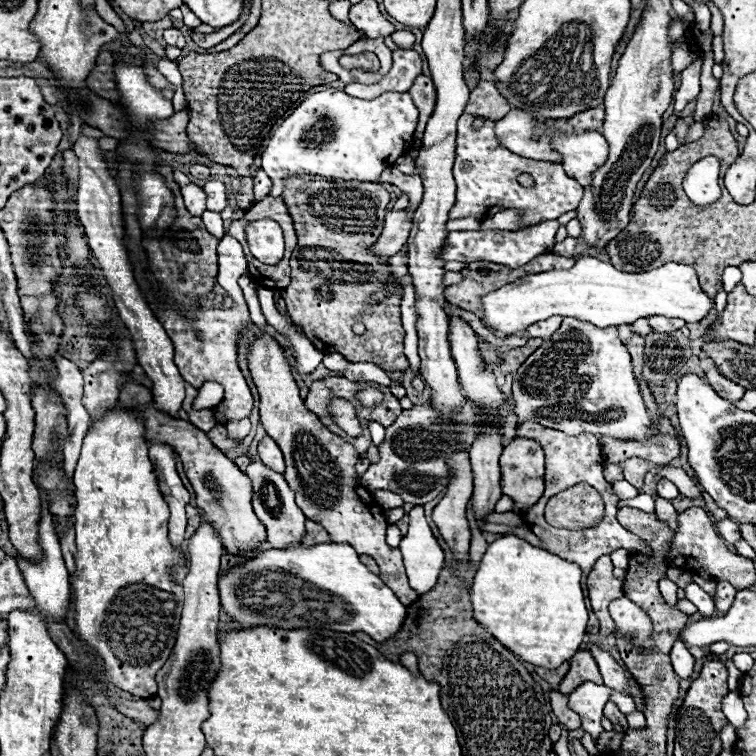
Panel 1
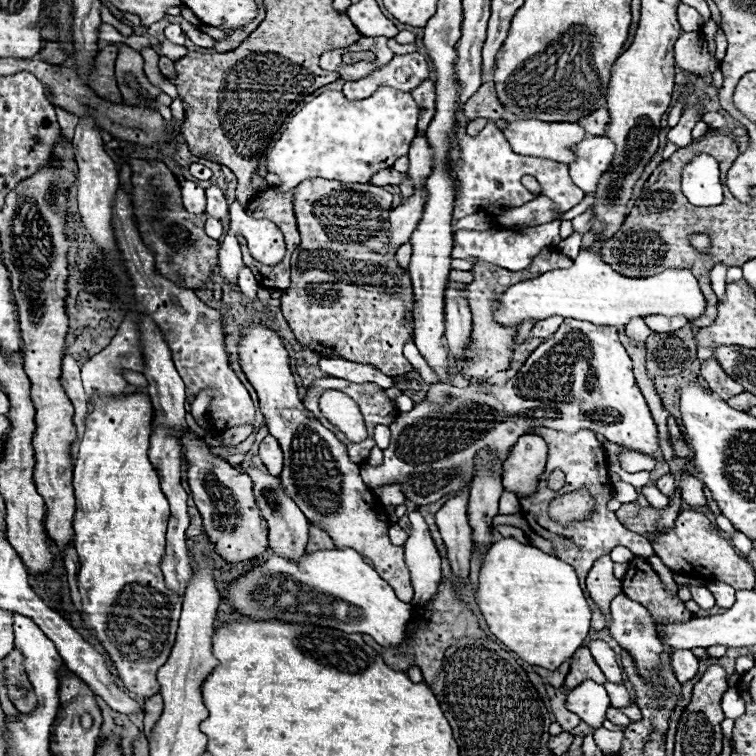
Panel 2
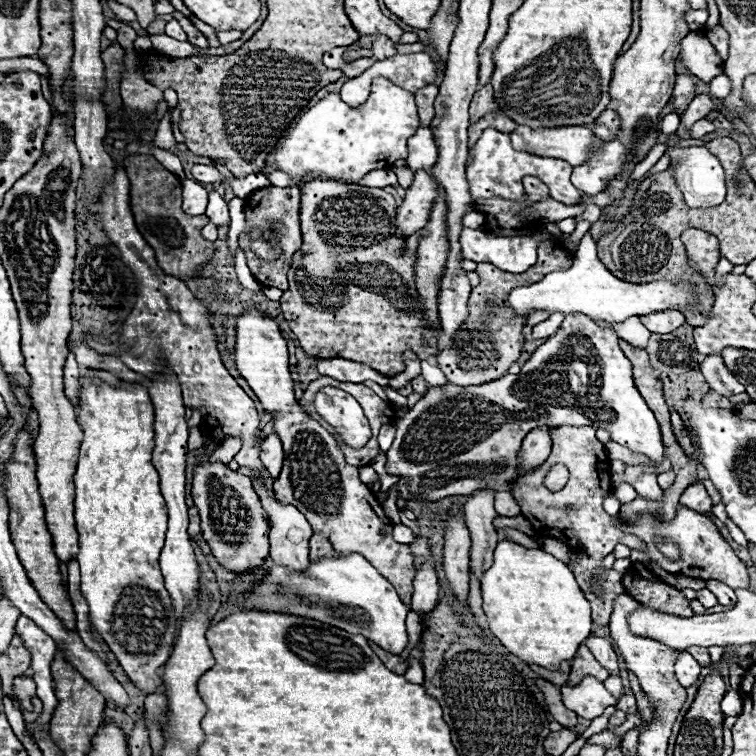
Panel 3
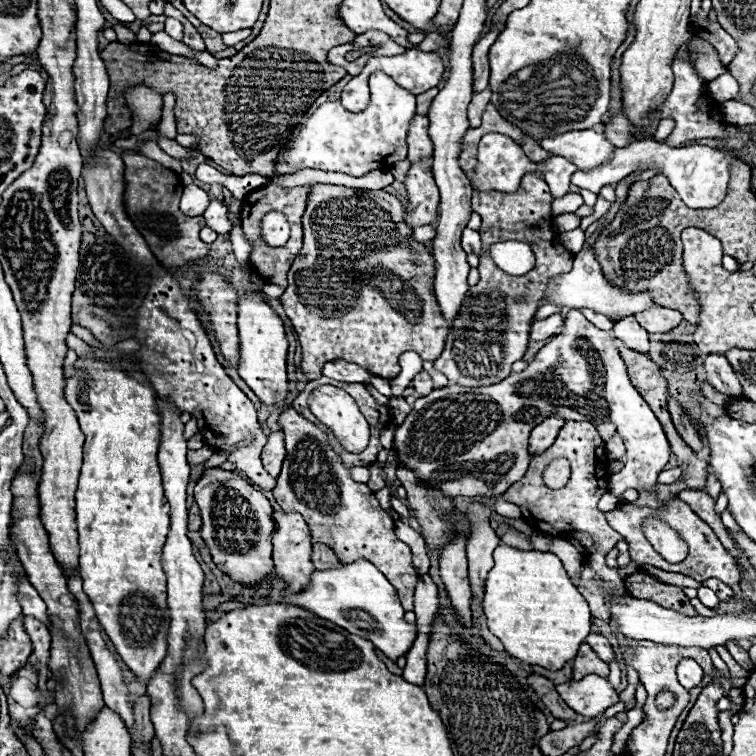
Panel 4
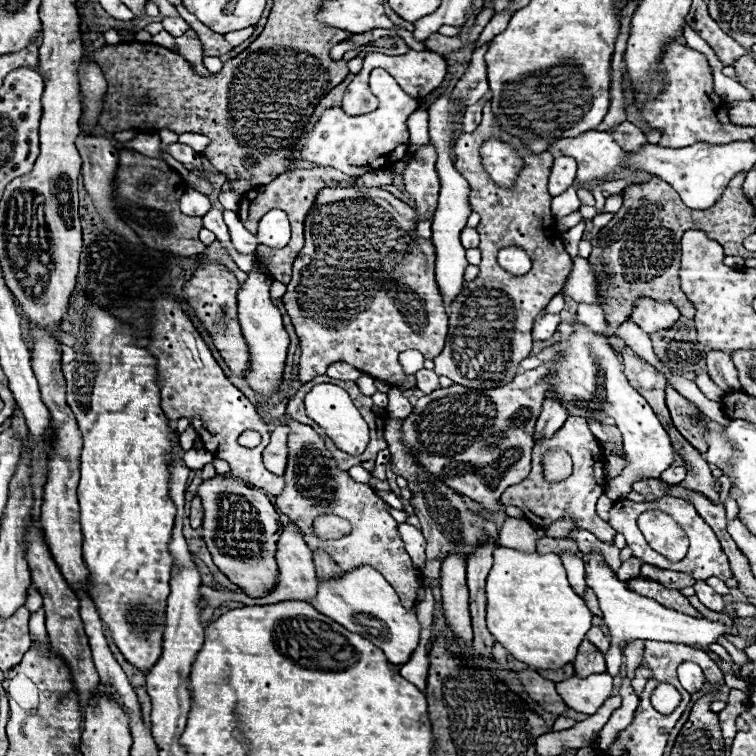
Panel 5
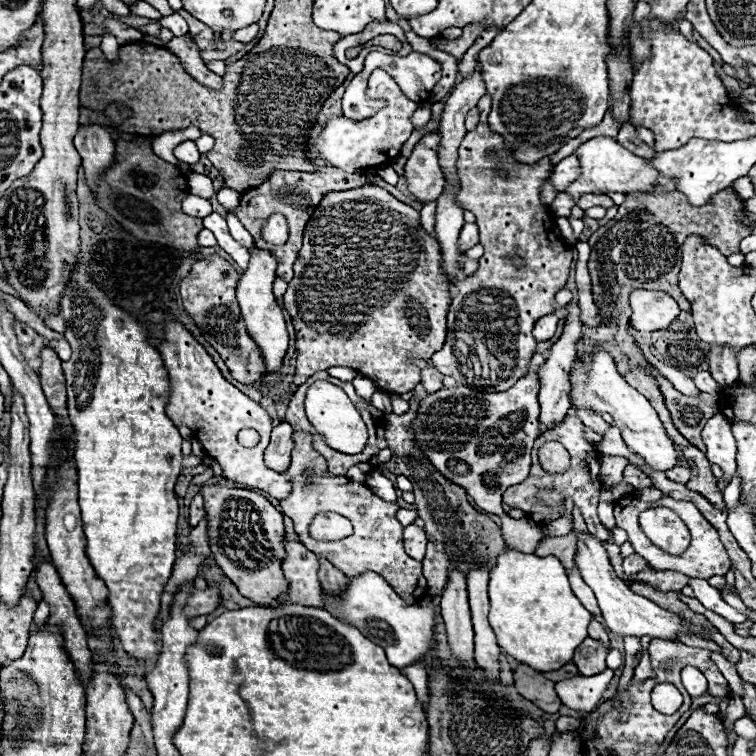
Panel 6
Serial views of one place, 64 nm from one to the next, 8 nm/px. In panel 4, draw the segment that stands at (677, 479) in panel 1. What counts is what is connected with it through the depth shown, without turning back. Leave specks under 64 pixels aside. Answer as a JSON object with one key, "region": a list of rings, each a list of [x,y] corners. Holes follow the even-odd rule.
{"region":[[[682,490],[678,496],[680,496],[680,500],[688,502],[690,508],[692,508],[704,522],[710,524],[710,528],[716,532],[716,536],[720,538],[720,542],[724,544],[724,548],[728,548],[728,552],[740,562],[740,552],[738,552],[738,548],[736,548],[734,540],[728,536],[728,530],[726,530],[726,526],[722,524],[720,516],[718,516],[718,512],[716,512],[716,508],[714,508],[714,506],[716,506],[716,500],[710,498],[710,496],[708,496],[706,492],[702,492],[702,490]]]}

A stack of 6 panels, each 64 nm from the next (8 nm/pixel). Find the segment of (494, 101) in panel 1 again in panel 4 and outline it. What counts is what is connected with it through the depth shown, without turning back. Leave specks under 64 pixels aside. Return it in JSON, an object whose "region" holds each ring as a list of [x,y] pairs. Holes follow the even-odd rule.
{"region":[[[484,90],[472,98],[468,106],[468,128],[476,128],[480,124],[480,116],[488,102],[490,102],[490,90]]]}

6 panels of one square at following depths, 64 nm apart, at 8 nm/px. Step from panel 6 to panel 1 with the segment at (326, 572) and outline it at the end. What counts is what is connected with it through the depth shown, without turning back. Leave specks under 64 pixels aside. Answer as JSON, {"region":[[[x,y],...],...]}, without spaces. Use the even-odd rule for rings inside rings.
{"region":[[[306,520],[306,536],[304,536],[302,544],[312,546],[312,544],[326,544],[326,542],[330,542],[328,532],[320,524],[316,524],[312,520]]]}

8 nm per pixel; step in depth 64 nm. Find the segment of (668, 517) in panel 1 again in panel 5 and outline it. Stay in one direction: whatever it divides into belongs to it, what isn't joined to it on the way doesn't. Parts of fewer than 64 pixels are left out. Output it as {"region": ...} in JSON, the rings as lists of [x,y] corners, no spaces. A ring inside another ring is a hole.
{"region":[[[578,320],[572,322],[572,328],[576,330],[566,340],[554,346],[556,350],[552,360],[544,362],[542,366],[548,366],[548,370],[556,370],[556,394],[564,400],[568,414],[594,420],[602,420],[606,414],[616,420],[616,426],[622,432],[628,466],[620,476],[606,484],[606,496],[612,500],[622,500],[628,496],[630,484],[634,480],[658,478],[664,468],[670,468],[674,462],[674,448],[650,404],[628,384],[622,372],[624,366],[616,352],[610,348],[608,340],[602,334],[592,332]],[[542,366],[518,374],[510,384],[492,390],[474,390],[460,384],[450,388],[438,388],[436,392],[424,396],[414,406],[414,412],[404,420],[402,438],[408,448],[412,448],[416,460],[424,464],[424,468],[436,474],[444,484],[462,492],[464,496],[482,504],[482,508],[490,512],[500,512],[500,496],[508,486],[520,484],[530,472],[530,452],[534,446],[534,426],[542,410],[542,400],[550,386],[550,372],[546,370],[542,376],[538,374]]]}

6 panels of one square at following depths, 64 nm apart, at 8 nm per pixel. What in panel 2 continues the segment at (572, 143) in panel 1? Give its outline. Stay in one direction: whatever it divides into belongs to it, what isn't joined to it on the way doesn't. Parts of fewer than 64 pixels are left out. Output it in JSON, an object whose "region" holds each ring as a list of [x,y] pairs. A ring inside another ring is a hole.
{"region":[[[590,136],[584,138],[576,146],[576,162],[570,164],[570,176],[574,184],[584,190],[586,194],[596,192],[596,184],[612,166],[612,154],[616,152],[616,144],[608,140],[606,136]]]}

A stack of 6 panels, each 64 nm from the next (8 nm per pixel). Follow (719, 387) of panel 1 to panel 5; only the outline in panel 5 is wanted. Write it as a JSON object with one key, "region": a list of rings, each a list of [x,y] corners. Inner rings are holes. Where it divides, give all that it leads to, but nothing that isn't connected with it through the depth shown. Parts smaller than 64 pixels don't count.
{"region":[[[708,352],[708,356],[706,356],[706,368],[708,368],[710,378],[724,392],[740,390],[738,372],[736,372],[736,368],[732,364],[732,356],[728,352]]]}

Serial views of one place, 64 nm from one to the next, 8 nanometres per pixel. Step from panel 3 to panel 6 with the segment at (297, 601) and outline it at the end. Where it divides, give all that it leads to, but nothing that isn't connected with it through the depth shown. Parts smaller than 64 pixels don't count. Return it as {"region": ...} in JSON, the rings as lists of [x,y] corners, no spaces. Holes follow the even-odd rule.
{"region":[[[364,572],[358,578],[350,580],[348,590],[340,598],[330,598],[324,594],[326,610],[342,622],[358,628],[368,640],[386,650],[388,662],[396,668],[406,668],[422,658],[436,646],[434,640],[434,604],[406,604],[382,576],[374,572]]]}

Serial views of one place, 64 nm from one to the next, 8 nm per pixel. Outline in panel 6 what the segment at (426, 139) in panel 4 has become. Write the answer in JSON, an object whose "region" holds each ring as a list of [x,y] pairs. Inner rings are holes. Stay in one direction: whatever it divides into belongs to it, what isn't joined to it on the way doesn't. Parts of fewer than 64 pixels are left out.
{"region":[[[428,104],[420,106],[420,108],[414,112],[414,126],[416,126],[416,128],[422,128],[422,126],[430,120],[430,116],[432,116],[430,106],[428,106]]]}

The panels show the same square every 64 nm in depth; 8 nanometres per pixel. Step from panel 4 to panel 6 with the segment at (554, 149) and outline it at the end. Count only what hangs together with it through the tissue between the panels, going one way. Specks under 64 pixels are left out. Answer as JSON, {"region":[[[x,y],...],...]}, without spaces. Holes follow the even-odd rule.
{"region":[[[596,136],[588,142],[584,142],[576,154],[580,156],[582,162],[582,176],[578,180],[572,182],[564,192],[571,195],[575,201],[586,193],[594,193],[599,190],[602,193],[619,192],[628,194],[628,192],[652,192],[654,188],[660,188],[662,192],[668,190],[676,190],[676,180],[662,176],[660,172],[656,172],[652,168],[652,164],[648,164],[644,158],[632,154],[630,150],[626,150],[624,146],[620,146],[614,138],[610,136]]]}

